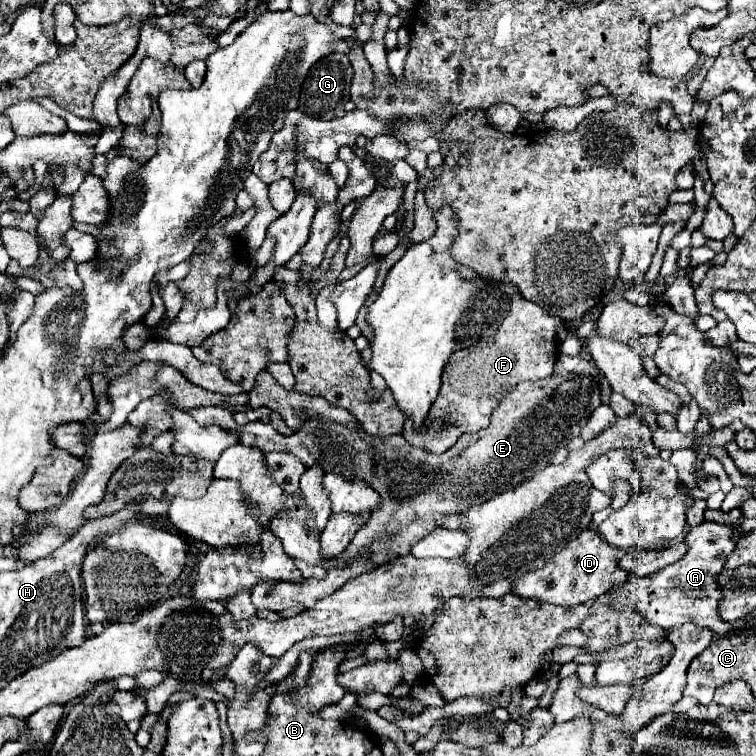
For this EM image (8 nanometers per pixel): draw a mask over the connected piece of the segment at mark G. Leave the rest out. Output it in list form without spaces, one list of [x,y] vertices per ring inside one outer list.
[[[331,53],[327,57],[319,59],[309,69],[309,73],[303,81],[303,89],[301,89],[301,97],[299,97],[299,111],[303,111],[305,115],[315,115],[319,119],[341,117],[345,113],[343,105],[345,105],[345,101],[349,101],[351,79],[353,79],[353,69],[351,69],[347,55]]]

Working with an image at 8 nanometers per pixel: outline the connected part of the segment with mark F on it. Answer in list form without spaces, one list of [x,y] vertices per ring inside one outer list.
[[[513,297],[511,299],[511,313],[507,315],[507,319],[499,325],[499,329],[495,331],[495,335],[491,339],[481,339],[479,343],[475,343],[471,349],[463,349],[457,351],[447,367],[443,369],[443,385],[439,391],[437,401],[431,405],[427,419],[421,423],[421,427],[415,428],[413,421],[406,419],[403,429],[403,437],[407,439],[409,445],[429,451],[429,453],[443,453],[447,449],[451,449],[455,445],[455,441],[463,435],[463,433],[475,433],[483,427],[487,427],[491,423],[491,413],[495,411],[495,407],[499,405],[499,401],[513,391],[513,387],[517,387],[517,383],[521,381],[539,381],[543,377],[549,377],[553,373],[555,367],[555,359],[557,359],[557,327],[561,325],[561,321],[557,317],[547,315],[541,307],[537,307],[535,303],[523,299],[523,297]]]

